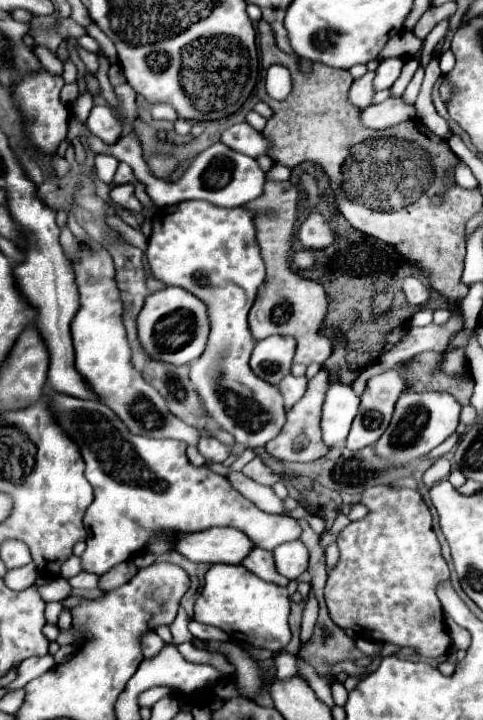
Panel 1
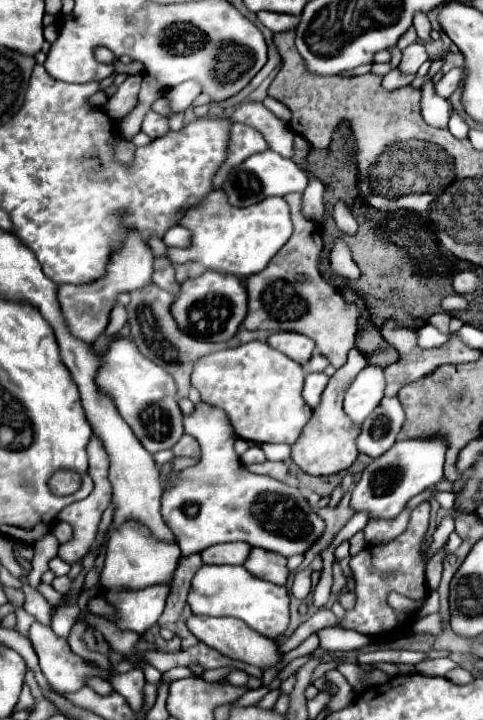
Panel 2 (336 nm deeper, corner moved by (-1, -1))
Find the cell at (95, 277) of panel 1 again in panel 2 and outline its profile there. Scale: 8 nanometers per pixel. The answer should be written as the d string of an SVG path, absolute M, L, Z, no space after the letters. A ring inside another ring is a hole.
M114 339L110 349L104 353L104 365L98 371L96 383L104 395L108 395L124 421L132 427L140 443L148 453L172 449L184 435L182 411L178 407L176 383L166 369L142 357L130 339Z

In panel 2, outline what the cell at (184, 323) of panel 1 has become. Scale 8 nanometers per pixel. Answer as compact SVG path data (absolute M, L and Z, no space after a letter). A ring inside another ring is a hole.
M206 271L200 277L186 279L180 287L180 297L172 305L172 315L178 327L194 339L200 341L228 341L236 331L238 325L246 317L248 307L248 293L240 279L228 273Z

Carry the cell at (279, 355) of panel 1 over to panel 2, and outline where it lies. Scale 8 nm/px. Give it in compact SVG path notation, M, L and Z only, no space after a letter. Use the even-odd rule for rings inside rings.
M272 333L268 337L268 345L282 351L284 355L288 355L300 365L310 361L312 351L316 347L306 335L300 335L300 333Z

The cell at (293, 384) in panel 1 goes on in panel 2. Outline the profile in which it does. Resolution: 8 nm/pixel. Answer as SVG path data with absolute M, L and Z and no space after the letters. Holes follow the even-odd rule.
M310 373L310 375L306 375L306 383L304 383L302 395L304 395L304 401L312 409L316 409L316 405L320 403L320 395L322 395L326 383L328 383L328 375L326 373Z

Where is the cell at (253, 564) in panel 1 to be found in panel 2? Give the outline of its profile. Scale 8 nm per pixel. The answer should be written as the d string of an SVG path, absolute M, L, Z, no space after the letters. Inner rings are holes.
M220 543L204 549L200 553L204 563L214 563L214 565L242 565L250 553L250 545L246 543Z

